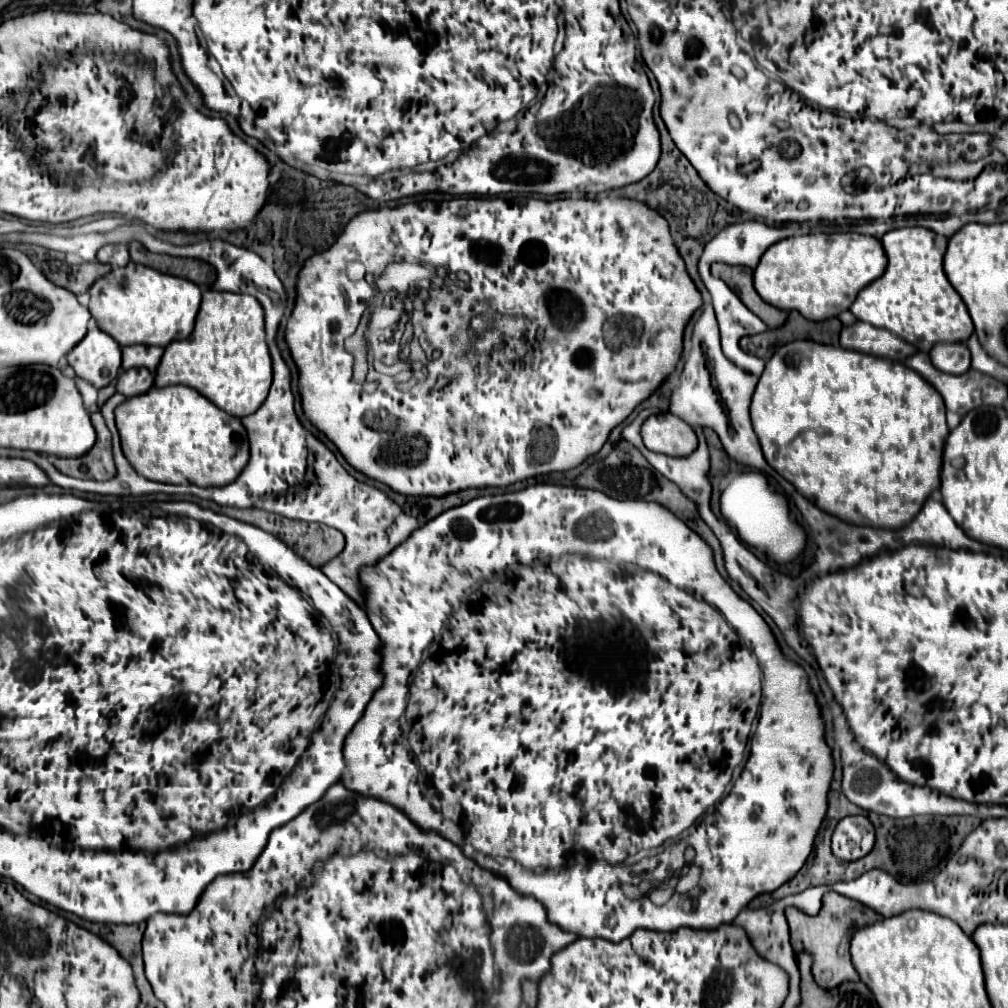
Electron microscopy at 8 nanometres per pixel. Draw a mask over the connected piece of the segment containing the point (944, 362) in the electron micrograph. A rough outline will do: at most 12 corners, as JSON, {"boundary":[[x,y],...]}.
{"boundary":[[939,342],[929,352],[941,372],[963,374],[971,354],[963,342]]}

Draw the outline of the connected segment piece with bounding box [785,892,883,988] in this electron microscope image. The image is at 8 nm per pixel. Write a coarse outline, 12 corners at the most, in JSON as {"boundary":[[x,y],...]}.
{"boundary":[[837,892],[819,914],[785,916],[793,950],[813,956],[821,988],[859,980],[851,934],[883,918]]}

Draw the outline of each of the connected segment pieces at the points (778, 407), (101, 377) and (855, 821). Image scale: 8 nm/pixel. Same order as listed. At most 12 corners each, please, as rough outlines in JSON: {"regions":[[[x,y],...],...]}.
{"regions":[[[811,340],[767,360],[767,464],[859,526],[939,488],[939,392]],[[99,326],[67,354],[79,378],[103,388],[119,374],[121,346]],[[865,816],[839,820],[831,852],[839,860],[859,860],[875,842]]]}

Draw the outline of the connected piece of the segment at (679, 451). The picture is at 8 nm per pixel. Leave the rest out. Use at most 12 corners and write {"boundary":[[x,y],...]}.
{"boundary":[[671,412],[649,416],[643,444],[685,456],[697,448],[693,428]]}

